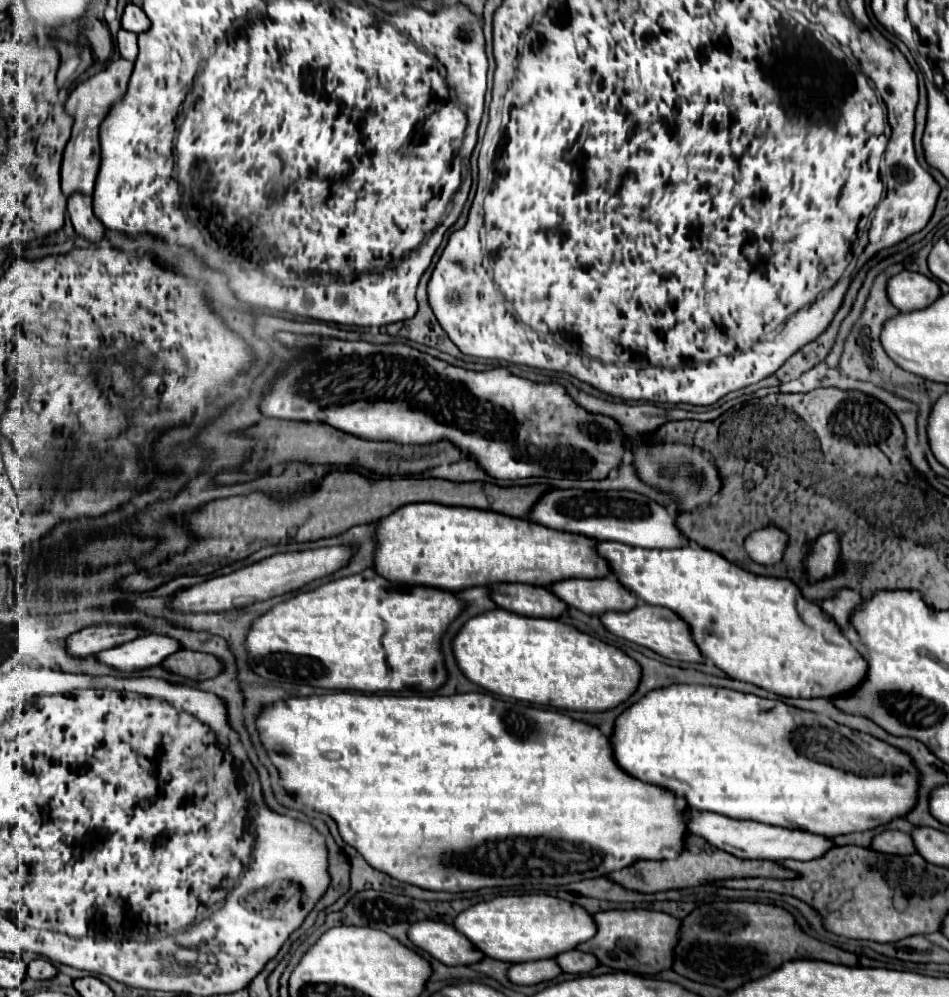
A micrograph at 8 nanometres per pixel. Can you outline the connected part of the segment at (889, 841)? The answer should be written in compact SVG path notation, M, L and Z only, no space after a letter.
M884 830L884 832L876 834L872 838L870 846L874 850L886 852L886 854L910 854L910 852L914 852L914 844L912 844L910 834L904 834L898 830Z

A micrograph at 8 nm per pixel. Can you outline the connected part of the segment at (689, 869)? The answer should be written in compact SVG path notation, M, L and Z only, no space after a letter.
M688 834L684 838L684 848L676 860L638 860L636 864L610 872L606 878L614 884L620 884L626 890L634 892L664 892L672 888L692 888L712 882L712 880L722 880L722 878L750 878L750 876L760 876L760 878L792 878L794 874L786 870L784 866L768 860L740 860L724 850L718 850L710 846L704 838Z

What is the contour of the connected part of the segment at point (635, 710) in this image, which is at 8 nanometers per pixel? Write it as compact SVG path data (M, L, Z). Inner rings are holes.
M670 684L670 686L646 692L644 698L640 698L630 708L626 708L614 720L610 744L612 744L612 756L614 756L616 764L620 766L620 770L624 770L626 774L630 774L646 784L654 784L654 786L664 788L674 794L682 794L686 804L692 810L710 810L710 812L716 812L716 814L722 814L728 818L736 818L736 820L756 820L762 824L772 824L772 826L782 826L782 828L792 828L792 830L806 830L806 832L828 838L828 836L876 828L878 824L886 824L898 816L904 816L916 804L918 772L912 766L912 760L908 758L908 754L900 752L898 748L886 744L882 740L876 742L874 736L870 736L870 740L864 740L862 736L866 736L866 734L860 734L860 736L858 734L860 732L840 726L834 720L830 720L828 716L788 706L782 700L766 700L766 698L760 698L754 694L744 694L744 692L718 688L718 686Z

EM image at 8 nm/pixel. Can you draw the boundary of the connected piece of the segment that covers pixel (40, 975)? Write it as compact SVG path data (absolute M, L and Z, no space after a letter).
M38 958L38 960L32 960L32 962L28 964L28 976L30 976L30 978L46 980L46 978L54 978L56 974L58 974L58 970L56 970L54 964L48 962L48 960Z

